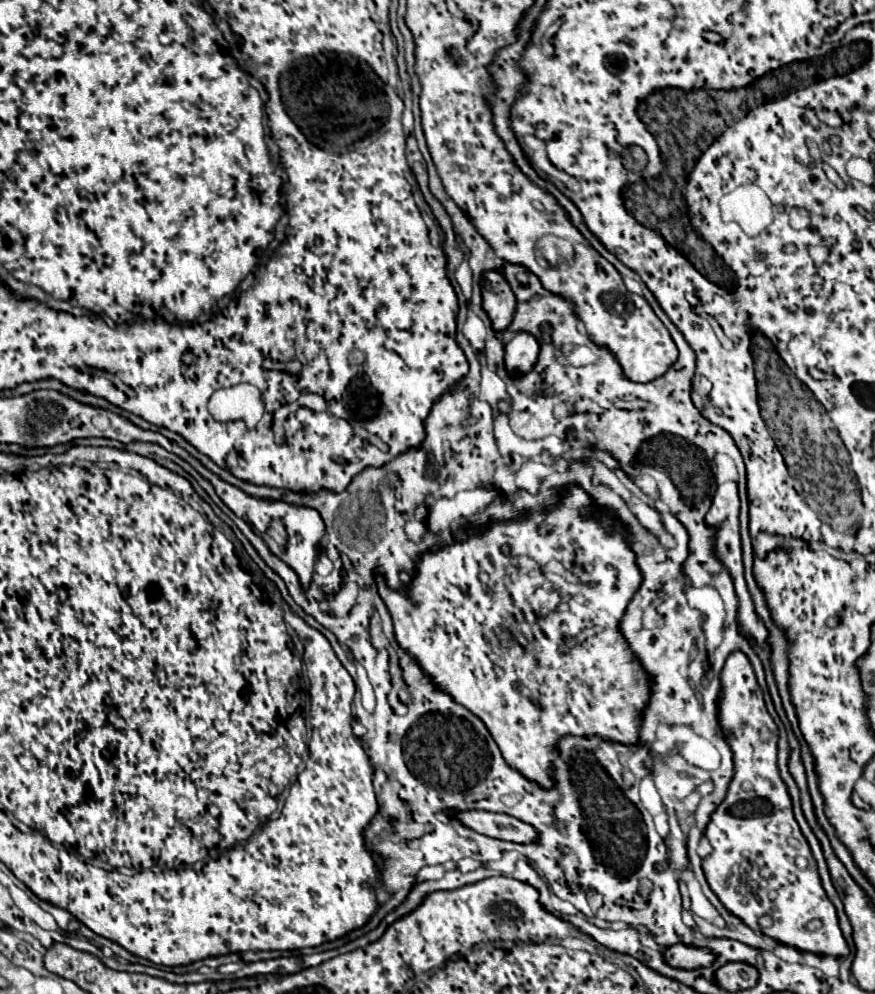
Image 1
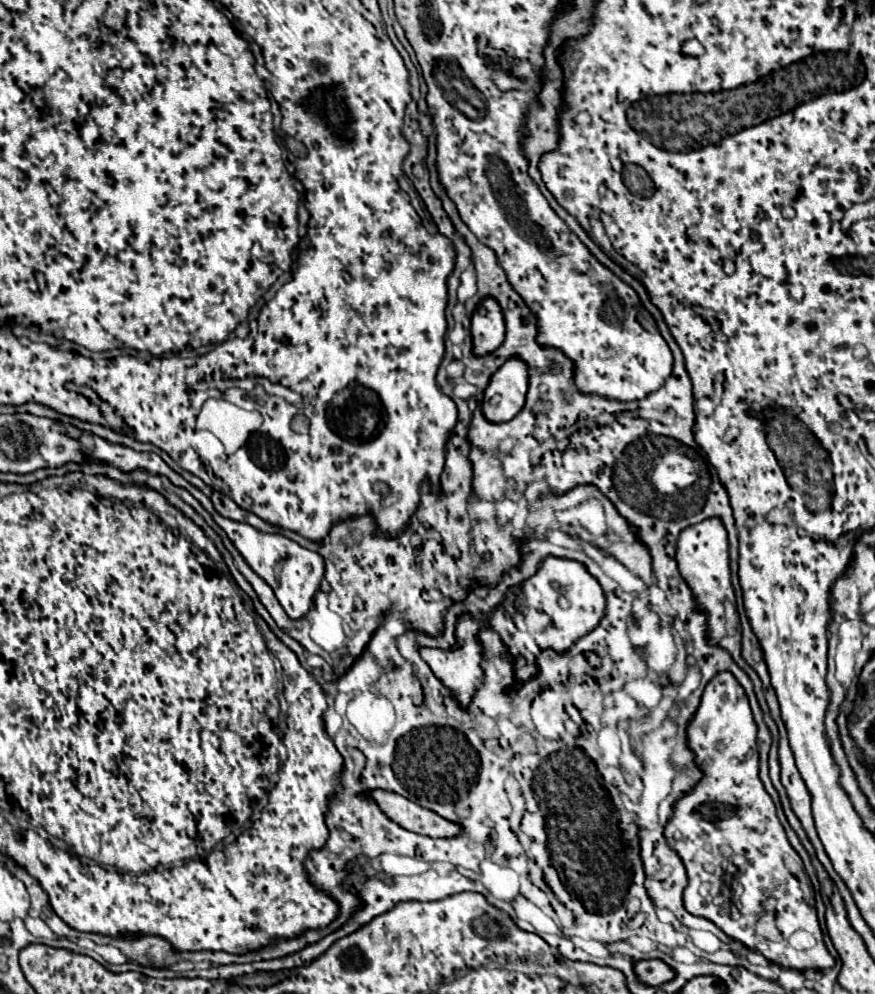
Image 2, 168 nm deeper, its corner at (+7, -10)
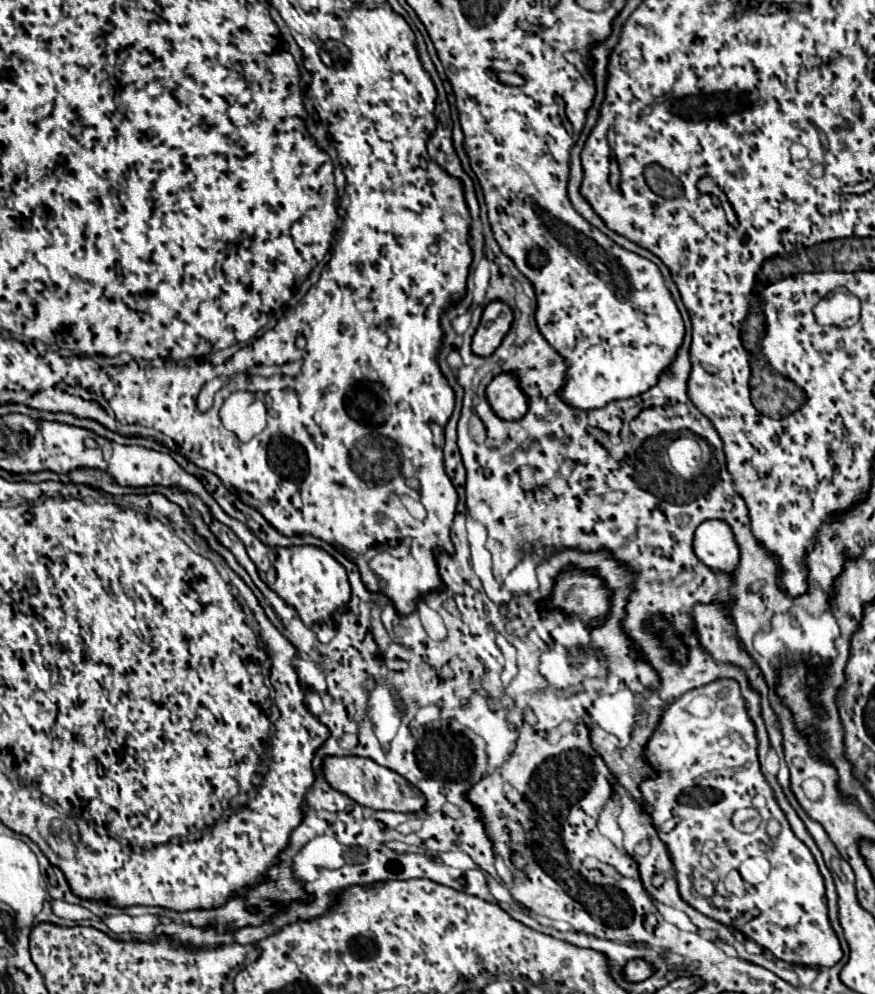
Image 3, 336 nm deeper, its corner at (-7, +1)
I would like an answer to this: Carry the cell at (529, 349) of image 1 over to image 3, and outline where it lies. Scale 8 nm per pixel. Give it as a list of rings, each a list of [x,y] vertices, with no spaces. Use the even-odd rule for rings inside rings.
[[[499,374],[487,386],[487,402],[503,420],[519,420],[527,412],[527,396],[513,374]]]

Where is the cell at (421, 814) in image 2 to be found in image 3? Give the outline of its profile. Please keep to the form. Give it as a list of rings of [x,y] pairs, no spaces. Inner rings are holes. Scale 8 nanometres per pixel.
[[[343,756],[343,758],[325,758],[325,778],[327,782],[359,802],[361,806],[369,806],[373,810],[393,810],[393,812],[421,812],[427,804],[423,792],[407,782],[397,772],[379,766],[369,758],[359,756]]]

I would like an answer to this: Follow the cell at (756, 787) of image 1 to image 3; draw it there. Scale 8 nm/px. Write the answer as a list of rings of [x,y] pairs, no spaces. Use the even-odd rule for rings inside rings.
[[[719,678],[707,686],[695,688],[681,698],[677,698],[673,704],[667,706],[663,712],[661,724],[655,730],[653,738],[647,744],[647,760],[651,762],[651,768],[655,776],[651,780],[645,780],[641,784],[643,798],[647,802],[647,812],[651,812],[651,820],[655,820],[655,828],[659,828],[659,836],[663,836],[663,842],[667,844],[673,860],[675,860],[675,870],[679,876],[679,894],[681,898],[703,912],[705,916],[741,930],[749,940],[755,940],[761,948],[769,950],[775,958],[791,964],[805,964],[805,966],[835,966],[841,956],[841,944],[831,928],[829,916],[827,916],[827,898],[825,898],[825,884],[823,876],[817,868],[817,862],[809,848],[793,834],[785,812],[779,808],[777,798],[769,782],[765,780],[761,766],[759,766],[759,756],[757,756],[757,734],[755,734],[755,724],[751,716],[747,714],[747,704],[745,698],[739,692],[739,684],[733,678]],[[697,696],[707,696],[713,700],[715,708],[693,708],[693,698]],[[665,794],[677,794],[665,808]],[[739,808],[755,808],[761,814],[761,826],[753,834],[743,834],[733,828],[731,816]],[[769,820],[777,820],[781,824],[779,836],[771,838],[765,830]],[[703,842],[715,842],[715,850],[711,850],[705,856],[705,844]],[[729,842],[729,846],[727,846]],[[771,844],[771,846],[769,846]],[[751,856],[763,856],[771,860],[771,872],[763,884],[749,886],[745,896],[735,896],[725,888],[725,876],[731,870],[731,864]],[[703,860],[711,860],[713,866],[705,866]]]

